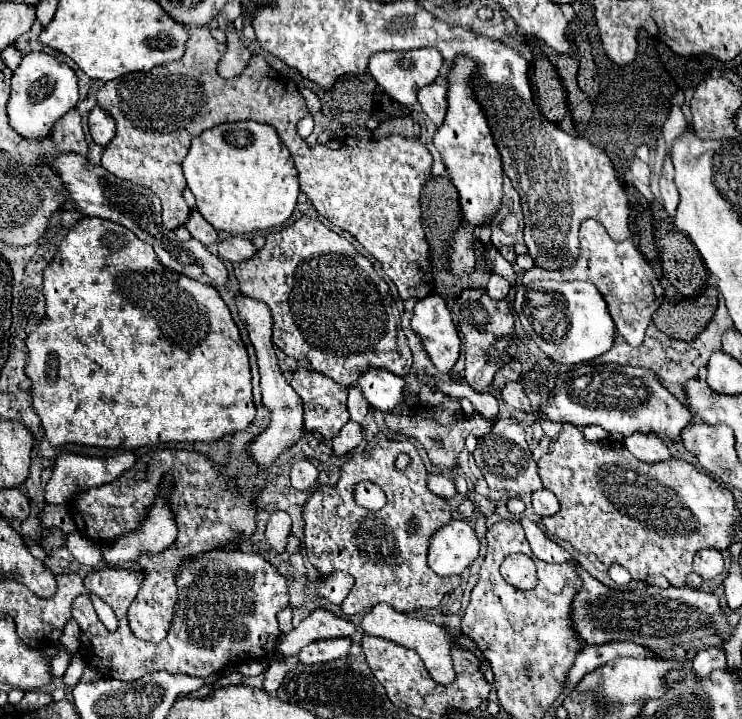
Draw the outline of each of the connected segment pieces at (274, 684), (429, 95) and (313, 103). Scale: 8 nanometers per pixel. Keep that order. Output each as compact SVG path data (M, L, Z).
M294 656L288 658L286 662L272 662L264 674L264 690L274 696L282 678L286 676L286 672L292 670L296 664L298 664L298 658L294 658Z
M436 80L434 84L422 88L418 92L418 102L422 104L422 110L424 114L436 124L440 126L444 122L444 116L448 112L448 100L446 100L446 94L448 94L448 84L442 82L442 80Z
M302 86L300 88L300 92L302 92L302 96L304 96L304 100L306 100L306 104L308 104L308 108L312 110L312 112L320 112L320 108L322 108L322 104L320 104L320 100L318 100L318 96L310 90L310 88L306 88L306 86Z

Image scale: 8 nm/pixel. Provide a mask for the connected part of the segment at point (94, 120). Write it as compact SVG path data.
M98 106L88 114L88 128L98 146L106 146L116 134L116 122Z

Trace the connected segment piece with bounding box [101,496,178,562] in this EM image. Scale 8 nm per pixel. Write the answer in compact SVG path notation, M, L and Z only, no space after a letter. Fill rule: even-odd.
M156 498L154 508L142 526L108 545L101 546L106 562L134 562L142 552L156 554L168 548L176 540L176 522L166 498Z

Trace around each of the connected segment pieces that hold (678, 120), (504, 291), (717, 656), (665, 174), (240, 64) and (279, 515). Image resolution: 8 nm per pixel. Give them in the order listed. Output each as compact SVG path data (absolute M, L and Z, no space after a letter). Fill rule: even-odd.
M672 104L670 116L668 116L668 120L664 122L664 126L662 126L662 134L664 134L664 138L666 138L666 144L672 146L674 138L678 138L684 128L686 128L686 118L684 118L680 106L678 106L678 104Z
M492 274L490 280L488 280L488 286L486 286L486 292L494 300L504 300L508 296L508 292L510 292L510 284L502 276Z
M716 646L698 652L698 656L692 660L692 670L696 672L698 678L708 678L710 672L720 668L720 666L726 666L726 656Z
M670 156L666 158L664 162L664 168L662 168L662 176L660 176L660 194L662 194L662 200L664 200L664 208L670 216L676 214L676 206L678 206L678 190L676 190L676 184L674 184L674 166L670 162Z
M228 22L228 26L226 26L226 54L218 62L218 74L222 78L238 76L246 68L250 56L252 54L248 52L248 48L238 38L238 32L234 30L232 22Z
M278 510L270 516L270 522L266 526L266 540L278 554L282 554L286 550L288 536L290 536L290 516Z

